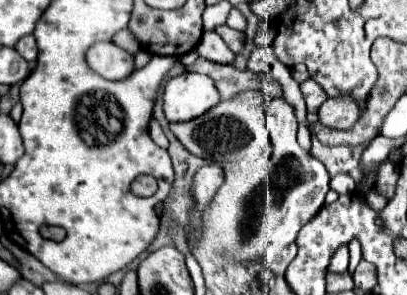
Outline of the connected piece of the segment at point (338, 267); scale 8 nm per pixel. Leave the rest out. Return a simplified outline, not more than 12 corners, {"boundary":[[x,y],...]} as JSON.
{"boundary":[[343,247],[331,259],[329,271],[343,273],[349,267],[349,249]]}

